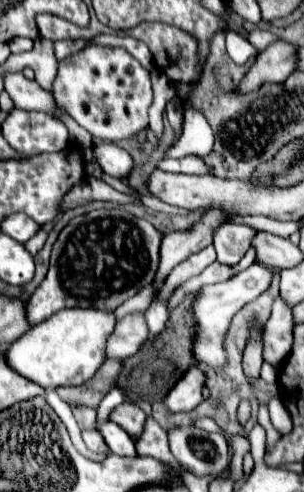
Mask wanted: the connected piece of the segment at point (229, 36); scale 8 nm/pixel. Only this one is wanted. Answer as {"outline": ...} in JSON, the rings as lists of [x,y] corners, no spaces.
{"outline":[[[227,31],[225,33],[225,41],[227,41],[227,53],[237,61],[237,63],[245,63],[249,57],[255,57],[257,55],[257,51],[253,49],[253,53],[251,53],[251,47],[249,47],[249,43],[243,39],[243,37],[239,37],[235,31]]]}

